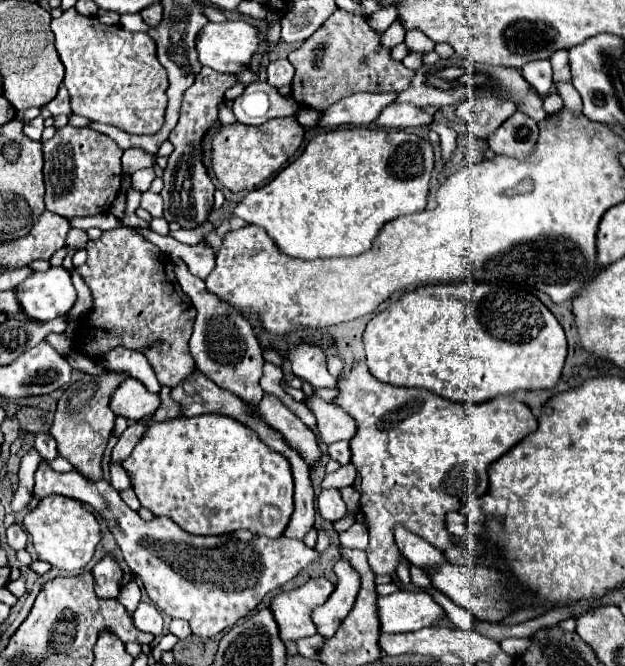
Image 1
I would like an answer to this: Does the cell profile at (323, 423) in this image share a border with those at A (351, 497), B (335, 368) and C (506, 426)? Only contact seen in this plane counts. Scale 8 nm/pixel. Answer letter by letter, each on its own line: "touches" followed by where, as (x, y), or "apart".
A: apart
B: apart
C: touches (350, 416)

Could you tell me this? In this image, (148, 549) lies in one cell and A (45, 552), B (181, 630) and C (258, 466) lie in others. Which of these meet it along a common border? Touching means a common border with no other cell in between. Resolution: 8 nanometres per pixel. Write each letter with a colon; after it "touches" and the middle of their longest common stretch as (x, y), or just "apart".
A: touches (57, 494)
B: touches (185, 620)
C: touches (217, 534)

